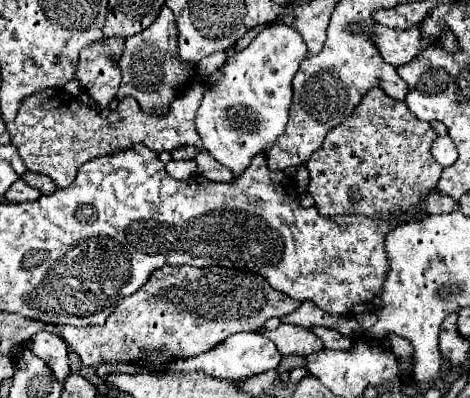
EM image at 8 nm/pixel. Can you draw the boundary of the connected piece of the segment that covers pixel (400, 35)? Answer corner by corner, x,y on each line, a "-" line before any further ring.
375,24
371,30
371,38
381,54
381,58
391,66
403,66
419,56
425,48
433,44
431,38
423,38
421,26
411,26
407,30
389,28
383,24

